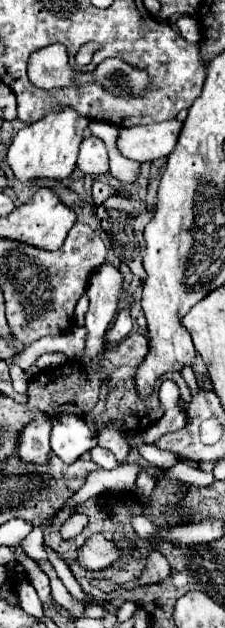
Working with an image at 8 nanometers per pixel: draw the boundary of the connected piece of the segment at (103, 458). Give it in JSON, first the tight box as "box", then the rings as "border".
{"box":[89,447,119,469],"border":[[[95,447],[89,453],[91,453],[91,461],[97,463],[99,467],[103,467],[103,469],[115,469],[119,465],[117,459],[115,459],[115,455],[111,451],[103,449],[103,447]]]}

